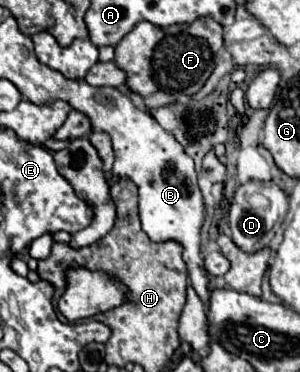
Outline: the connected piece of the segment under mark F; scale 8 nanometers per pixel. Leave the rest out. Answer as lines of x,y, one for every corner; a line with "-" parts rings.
207,19
193,21
189,25
171,25
161,29
147,21
139,23
129,35
115,47
115,65
125,71
125,85
143,97
149,109
159,109
175,103
181,93
195,95
201,91
215,67
215,55
223,47
223,27
217,23
217,31
209,27

